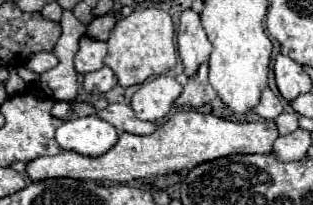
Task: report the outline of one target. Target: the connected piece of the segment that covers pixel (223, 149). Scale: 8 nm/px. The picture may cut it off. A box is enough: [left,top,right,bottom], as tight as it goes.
[27,111,279,183]

